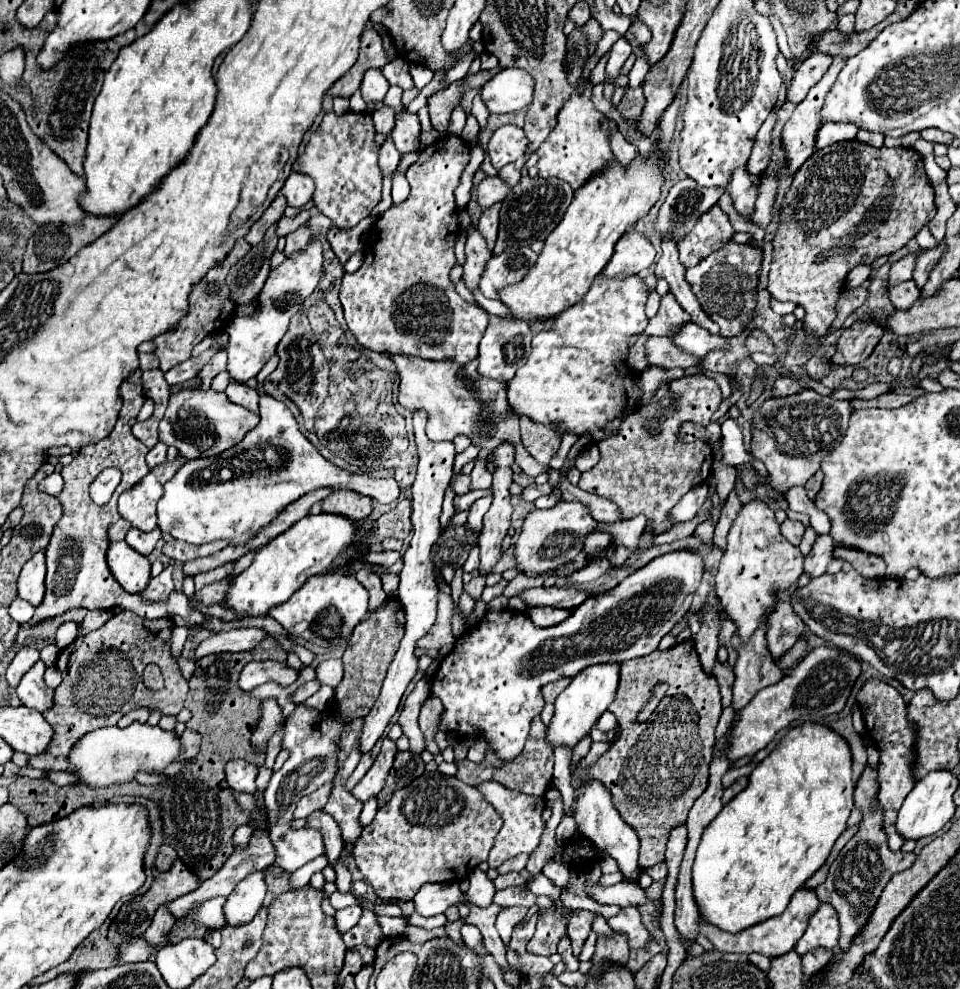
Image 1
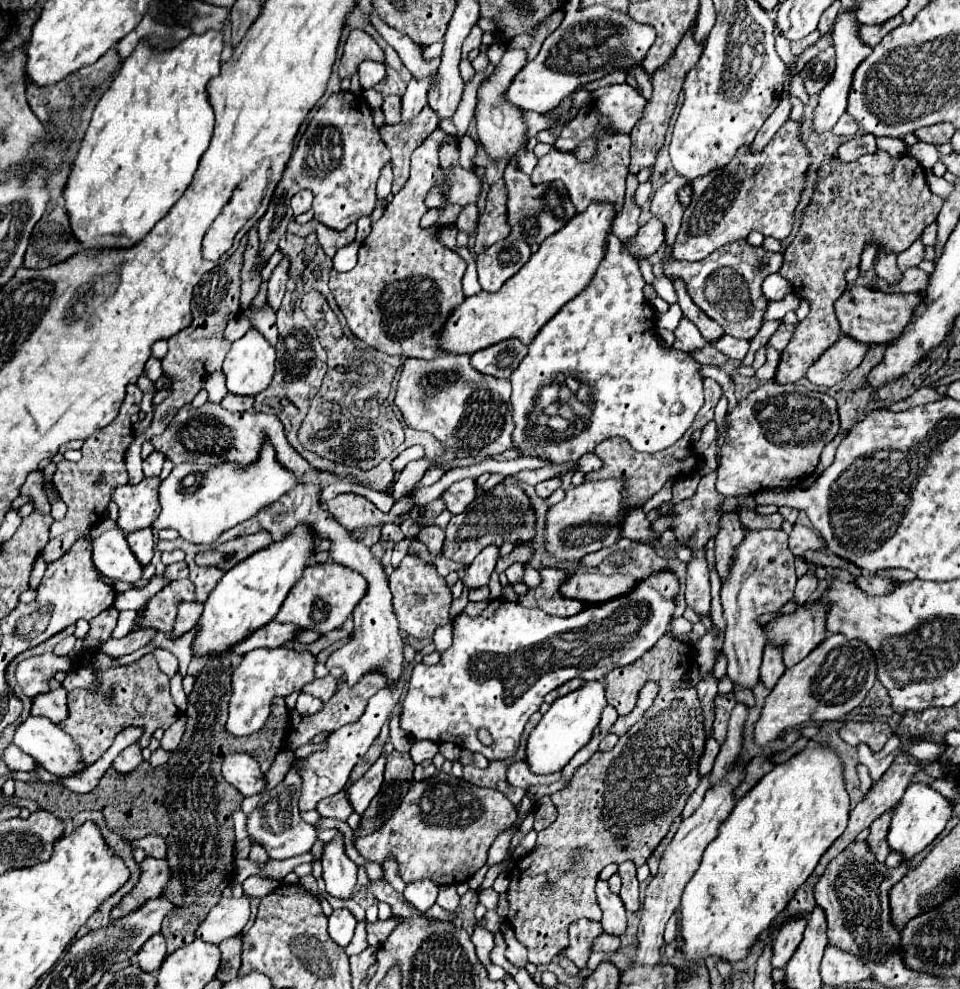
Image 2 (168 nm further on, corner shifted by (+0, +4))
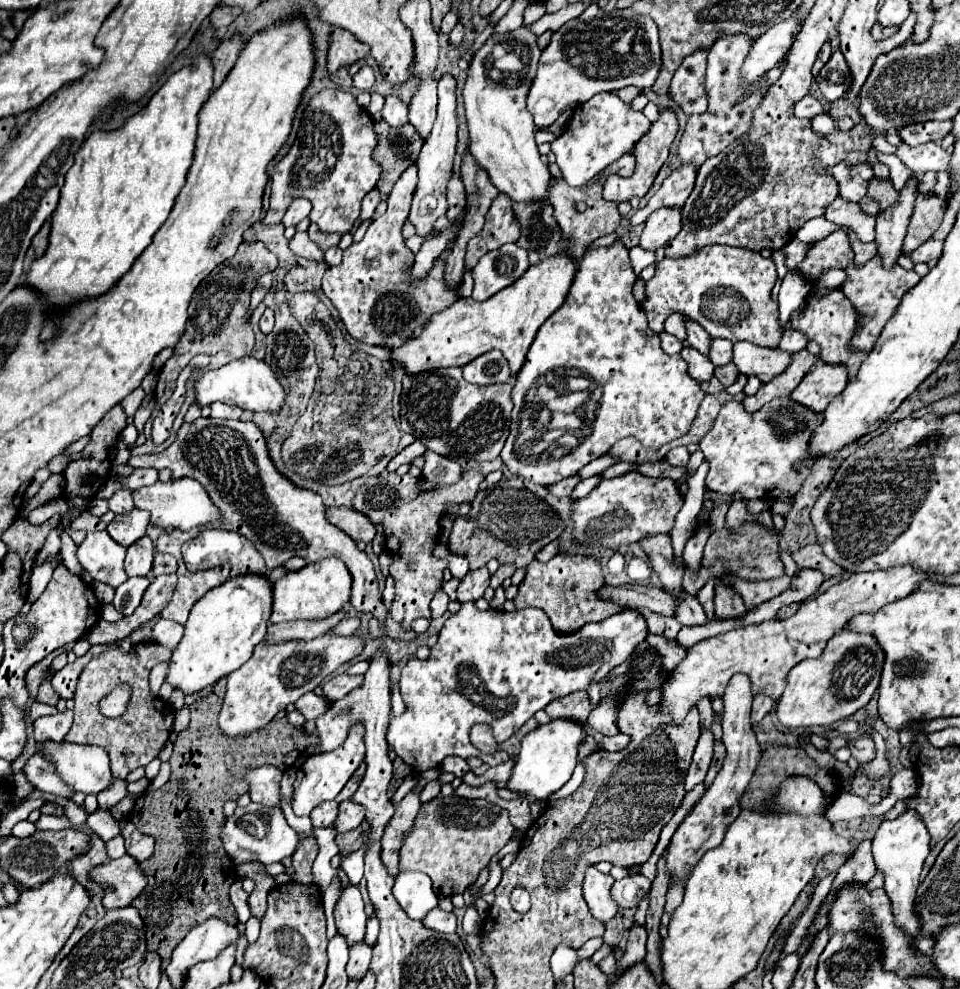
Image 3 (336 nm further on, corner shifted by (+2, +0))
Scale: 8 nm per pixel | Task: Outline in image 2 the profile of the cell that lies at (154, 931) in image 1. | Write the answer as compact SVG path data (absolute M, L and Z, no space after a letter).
M156 933L154 937L150 937L150 941L146 941L146 945L142 945L142 949L136 953L136 963L138 967L154 973L158 969L158 965L164 961L166 957L166 939L162 933Z

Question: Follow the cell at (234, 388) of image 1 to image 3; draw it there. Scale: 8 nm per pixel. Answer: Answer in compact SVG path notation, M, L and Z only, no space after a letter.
M212 403L210 405L212 419L240 419L242 411L236 409L234 405L226 405L226 403Z

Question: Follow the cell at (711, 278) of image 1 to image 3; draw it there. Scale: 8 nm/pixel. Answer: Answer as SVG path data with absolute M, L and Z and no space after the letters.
M706 245L680 259L664 257L656 263L656 275L646 281L646 301L642 311L654 333L664 331L664 321L672 313L682 313L696 321L710 337L730 339L732 343L750 341L760 347L776 349L784 329L778 321L778 303L772 301L776 267L772 259L746 249Z

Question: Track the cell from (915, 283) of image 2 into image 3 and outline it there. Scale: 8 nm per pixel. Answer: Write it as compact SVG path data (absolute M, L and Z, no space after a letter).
M872 257L862 267L856 267L852 261L844 271L846 271L846 279L840 285L840 291L850 299L850 303L854 305L854 309L858 313L858 331L854 333L850 347L854 351L870 351L874 347L880 331L884 329L886 321L894 315L902 295L908 289L912 289L920 281L920 277L916 271L906 271L900 265L894 265L892 269L884 269L882 257Z

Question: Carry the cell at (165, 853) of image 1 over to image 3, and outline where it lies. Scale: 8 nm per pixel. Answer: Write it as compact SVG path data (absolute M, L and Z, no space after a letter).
M126 819L120 821L120 835L126 841L126 853L132 855L136 861L146 861L152 855L154 839L140 833L130 821L126 821Z

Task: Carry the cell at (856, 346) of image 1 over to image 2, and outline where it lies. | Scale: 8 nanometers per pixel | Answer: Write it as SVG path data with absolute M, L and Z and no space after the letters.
M840 337L822 357L808 369L806 377L820 387L832 387L842 381L850 371L854 371L872 345L860 343L854 337Z

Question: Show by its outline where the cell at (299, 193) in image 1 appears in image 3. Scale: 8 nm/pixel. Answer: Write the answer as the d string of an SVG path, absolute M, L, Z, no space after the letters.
M304 199L292 201L290 207L288 207L288 211L286 211L284 217L282 217L282 225L284 225L284 227L298 225L302 219L306 219L306 217L310 215L310 209L312 209L310 201L304 201Z

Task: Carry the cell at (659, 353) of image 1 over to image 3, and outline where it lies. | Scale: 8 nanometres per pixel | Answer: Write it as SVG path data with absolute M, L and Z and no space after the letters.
M728 363L728 365L724 365L724 367L716 367L716 379L724 385L724 387L730 387L736 379L738 379L738 375L740 375L740 371L736 369L736 365L734 363Z

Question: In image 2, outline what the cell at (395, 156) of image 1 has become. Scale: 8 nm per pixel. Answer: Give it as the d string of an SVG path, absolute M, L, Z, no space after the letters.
M386 163L382 173L380 173L378 187L376 187L378 199L386 199L390 195L390 189L392 189L392 163Z

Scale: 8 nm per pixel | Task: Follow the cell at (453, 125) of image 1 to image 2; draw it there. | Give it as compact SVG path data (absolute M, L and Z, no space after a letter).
M475 25L472 28L471 32L463 42L462 58L467 58L471 50L481 45L483 34L484 32L482 32L478 25Z

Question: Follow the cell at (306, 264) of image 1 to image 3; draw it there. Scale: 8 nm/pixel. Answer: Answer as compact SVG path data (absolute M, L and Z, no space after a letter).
M242 357L240 361L232 361L220 369L204 371L200 377L194 379L194 403L198 407L212 405L214 401L222 401L228 405L236 405L248 411L264 411L264 413L278 413L284 405L284 389L274 377L272 369L254 357Z

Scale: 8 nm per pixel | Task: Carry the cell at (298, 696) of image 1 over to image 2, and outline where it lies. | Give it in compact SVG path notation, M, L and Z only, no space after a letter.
M326 675L324 679L314 679L312 683L304 685L304 693L310 693L322 701L328 701L332 695L334 695L334 689L336 689L336 679L332 675Z

